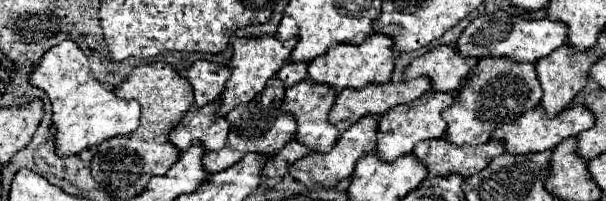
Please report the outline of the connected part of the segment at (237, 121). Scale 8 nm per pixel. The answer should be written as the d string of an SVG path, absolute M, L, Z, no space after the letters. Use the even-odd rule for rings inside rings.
M273 76L271 80L267 80L267 86L263 88L263 92L259 92L259 96L255 96L247 104L235 106L235 110L231 110L225 116L225 120L229 122L227 144L219 152L211 152L211 154L203 156L203 170L211 172L211 174L213 172L221 172L221 170L233 166L235 162L239 162L249 152L263 154L263 156L277 154L295 134L295 120L293 120L293 116L289 116L287 112L279 110L283 94L285 94L283 82Z

